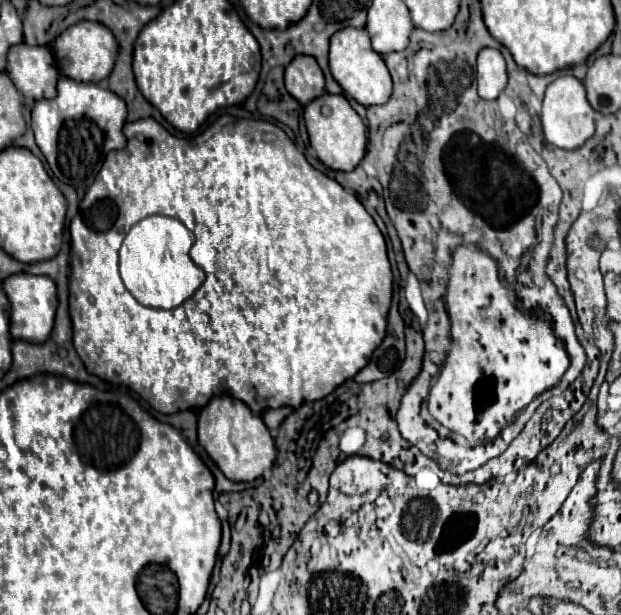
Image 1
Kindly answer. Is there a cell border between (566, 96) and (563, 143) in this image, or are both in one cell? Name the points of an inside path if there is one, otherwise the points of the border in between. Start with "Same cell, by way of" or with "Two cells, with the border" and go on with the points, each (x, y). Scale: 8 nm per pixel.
Same cell, by way of (559, 120)

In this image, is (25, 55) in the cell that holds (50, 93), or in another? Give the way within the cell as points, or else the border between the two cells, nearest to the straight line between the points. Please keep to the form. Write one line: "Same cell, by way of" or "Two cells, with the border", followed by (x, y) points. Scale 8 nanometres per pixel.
Same cell, by way of (34, 76)

